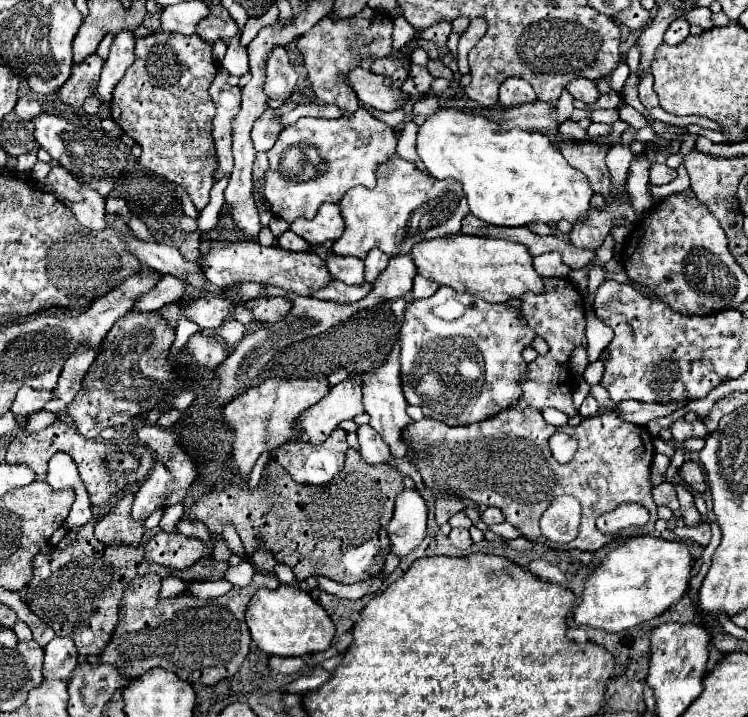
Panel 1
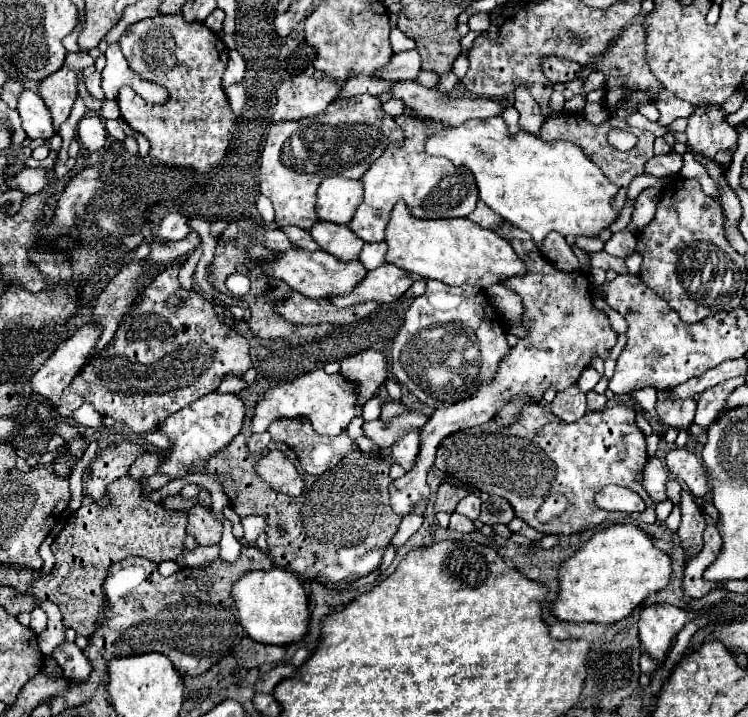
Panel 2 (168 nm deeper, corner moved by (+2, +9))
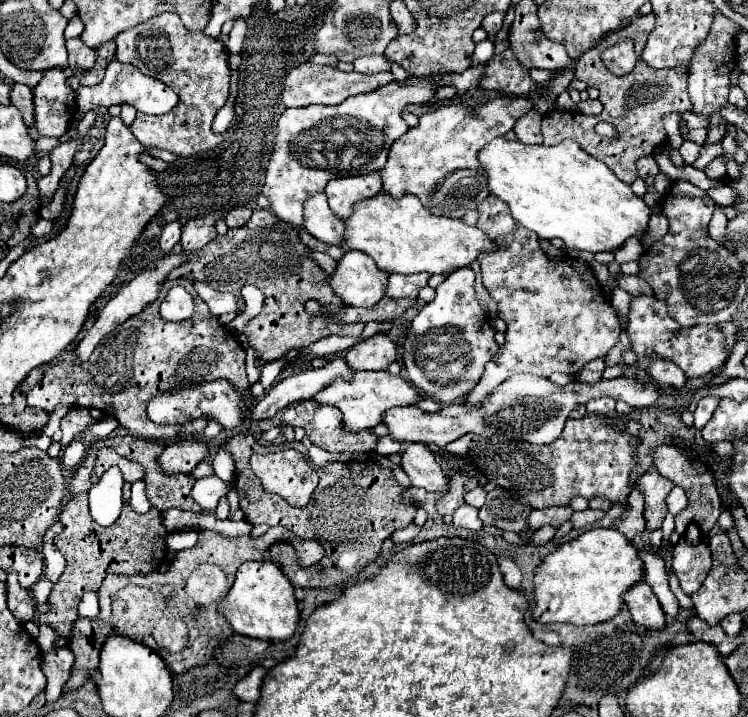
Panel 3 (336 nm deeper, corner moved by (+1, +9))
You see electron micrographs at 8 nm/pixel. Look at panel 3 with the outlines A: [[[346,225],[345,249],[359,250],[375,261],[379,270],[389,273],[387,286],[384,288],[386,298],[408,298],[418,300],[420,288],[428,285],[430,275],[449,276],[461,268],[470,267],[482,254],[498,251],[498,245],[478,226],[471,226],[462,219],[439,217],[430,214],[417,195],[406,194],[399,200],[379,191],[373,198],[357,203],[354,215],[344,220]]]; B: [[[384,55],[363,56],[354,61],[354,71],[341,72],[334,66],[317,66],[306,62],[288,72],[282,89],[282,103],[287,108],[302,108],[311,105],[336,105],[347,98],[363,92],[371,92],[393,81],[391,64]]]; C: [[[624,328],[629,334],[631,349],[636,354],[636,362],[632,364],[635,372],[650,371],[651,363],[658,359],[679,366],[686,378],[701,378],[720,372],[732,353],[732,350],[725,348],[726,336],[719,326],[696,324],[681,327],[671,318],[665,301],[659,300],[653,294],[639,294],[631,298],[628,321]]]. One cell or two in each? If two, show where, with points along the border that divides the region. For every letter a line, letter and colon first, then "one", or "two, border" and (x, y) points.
A: two, border (389, 274), (392, 272), (404, 274), (426, 272), (429, 275)
B: two, border (353, 71), (367, 74), (390, 71)
C: one

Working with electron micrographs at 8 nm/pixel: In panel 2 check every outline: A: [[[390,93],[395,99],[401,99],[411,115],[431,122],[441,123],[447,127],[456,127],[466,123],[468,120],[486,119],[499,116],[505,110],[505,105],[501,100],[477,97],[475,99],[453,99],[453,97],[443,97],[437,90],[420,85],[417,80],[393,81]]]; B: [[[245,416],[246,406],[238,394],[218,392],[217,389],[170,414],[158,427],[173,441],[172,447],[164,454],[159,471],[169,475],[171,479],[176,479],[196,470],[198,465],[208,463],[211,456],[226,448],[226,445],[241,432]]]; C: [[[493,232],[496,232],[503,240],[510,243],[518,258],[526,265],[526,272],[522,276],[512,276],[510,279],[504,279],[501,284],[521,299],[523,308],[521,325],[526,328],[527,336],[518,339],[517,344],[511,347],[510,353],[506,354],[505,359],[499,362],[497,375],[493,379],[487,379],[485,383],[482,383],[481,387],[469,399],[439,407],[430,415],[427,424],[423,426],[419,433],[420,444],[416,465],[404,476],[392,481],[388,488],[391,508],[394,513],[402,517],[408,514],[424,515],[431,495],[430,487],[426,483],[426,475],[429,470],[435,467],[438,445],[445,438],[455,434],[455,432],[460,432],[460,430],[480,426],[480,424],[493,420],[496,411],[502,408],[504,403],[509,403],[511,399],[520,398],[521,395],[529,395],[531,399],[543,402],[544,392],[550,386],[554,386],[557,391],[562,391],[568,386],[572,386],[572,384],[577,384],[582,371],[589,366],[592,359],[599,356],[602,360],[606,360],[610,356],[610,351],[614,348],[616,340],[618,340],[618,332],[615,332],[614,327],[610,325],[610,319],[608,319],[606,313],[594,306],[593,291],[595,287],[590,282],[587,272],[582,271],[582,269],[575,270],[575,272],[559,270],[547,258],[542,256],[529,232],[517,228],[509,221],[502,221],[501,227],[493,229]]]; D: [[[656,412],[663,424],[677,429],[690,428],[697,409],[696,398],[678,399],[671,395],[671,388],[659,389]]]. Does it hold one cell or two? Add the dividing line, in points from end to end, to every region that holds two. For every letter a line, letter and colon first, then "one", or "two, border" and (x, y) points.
A: one
B: one
C: one
D: one

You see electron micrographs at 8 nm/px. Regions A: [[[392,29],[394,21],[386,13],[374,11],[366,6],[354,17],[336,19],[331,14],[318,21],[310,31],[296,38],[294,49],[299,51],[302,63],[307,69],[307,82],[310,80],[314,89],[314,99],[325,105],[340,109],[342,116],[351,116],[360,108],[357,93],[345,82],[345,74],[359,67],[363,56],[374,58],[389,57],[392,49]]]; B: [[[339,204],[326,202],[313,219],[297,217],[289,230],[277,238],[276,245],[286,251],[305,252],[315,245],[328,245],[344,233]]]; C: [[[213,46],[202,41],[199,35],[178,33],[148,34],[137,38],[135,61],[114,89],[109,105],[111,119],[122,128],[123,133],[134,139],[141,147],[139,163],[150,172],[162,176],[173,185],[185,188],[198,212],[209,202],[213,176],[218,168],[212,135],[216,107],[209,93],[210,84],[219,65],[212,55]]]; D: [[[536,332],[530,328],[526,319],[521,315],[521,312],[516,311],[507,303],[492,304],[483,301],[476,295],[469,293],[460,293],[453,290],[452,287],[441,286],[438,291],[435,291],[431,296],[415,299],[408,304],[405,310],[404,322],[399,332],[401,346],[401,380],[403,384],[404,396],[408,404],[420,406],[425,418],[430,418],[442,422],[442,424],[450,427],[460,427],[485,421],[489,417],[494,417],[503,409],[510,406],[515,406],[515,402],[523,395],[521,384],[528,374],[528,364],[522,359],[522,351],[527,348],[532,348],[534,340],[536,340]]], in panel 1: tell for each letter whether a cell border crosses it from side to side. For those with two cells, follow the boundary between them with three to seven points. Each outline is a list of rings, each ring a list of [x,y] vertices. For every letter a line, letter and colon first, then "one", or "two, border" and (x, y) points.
A: one
B: two, border (289, 230), (301, 236), (311, 246)
C: one
D: one

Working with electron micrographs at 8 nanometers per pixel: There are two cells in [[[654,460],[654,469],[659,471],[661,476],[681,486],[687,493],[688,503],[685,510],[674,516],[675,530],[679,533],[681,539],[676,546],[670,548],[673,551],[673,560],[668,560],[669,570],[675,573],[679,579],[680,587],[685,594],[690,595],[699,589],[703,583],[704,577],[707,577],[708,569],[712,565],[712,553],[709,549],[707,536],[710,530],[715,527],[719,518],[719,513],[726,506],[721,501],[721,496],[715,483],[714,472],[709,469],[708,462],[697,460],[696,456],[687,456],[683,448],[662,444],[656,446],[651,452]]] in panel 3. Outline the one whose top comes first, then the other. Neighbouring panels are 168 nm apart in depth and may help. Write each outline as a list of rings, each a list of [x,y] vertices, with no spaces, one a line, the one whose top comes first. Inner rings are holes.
[[[662,444],[656,446],[650,455],[654,460],[653,468],[658,470],[661,476],[675,483],[676,486],[681,486],[687,493],[687,507],[682,512],[679,512],[677,516],[674,516],[675,530],[679,533],[679,536],[683,536],[688,524],[691,522],[699,524],[699,527],[702,528],[706,536],[710,535],[710,530],[717,525],[719,513],[726,506],[723,505],[721,496],[717,492],[716,477],[714,472],[709,469],[708,462],[704,460],[703,464],[701,460],[697,460],[697,455],[687,456],[683,448],[676,447],[676,445],[669,446]]]
[[[691,522],[673,551],[673,560],[668,560],[669,570],[679,579],[680,587],[690,595],[699,589],[708,569],[712,565],[712,553],[709,541],[699,524]]]

